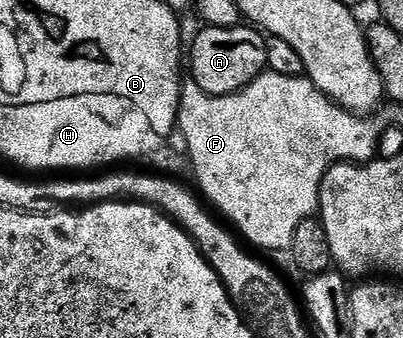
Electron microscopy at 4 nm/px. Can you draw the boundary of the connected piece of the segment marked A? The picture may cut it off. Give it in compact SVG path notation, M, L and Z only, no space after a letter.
M233 25L232 27L199 28L194 37L194 46L188 49L188 73L208 95L232 95L239 93L252 83L266 68L266 37L253 27Z

